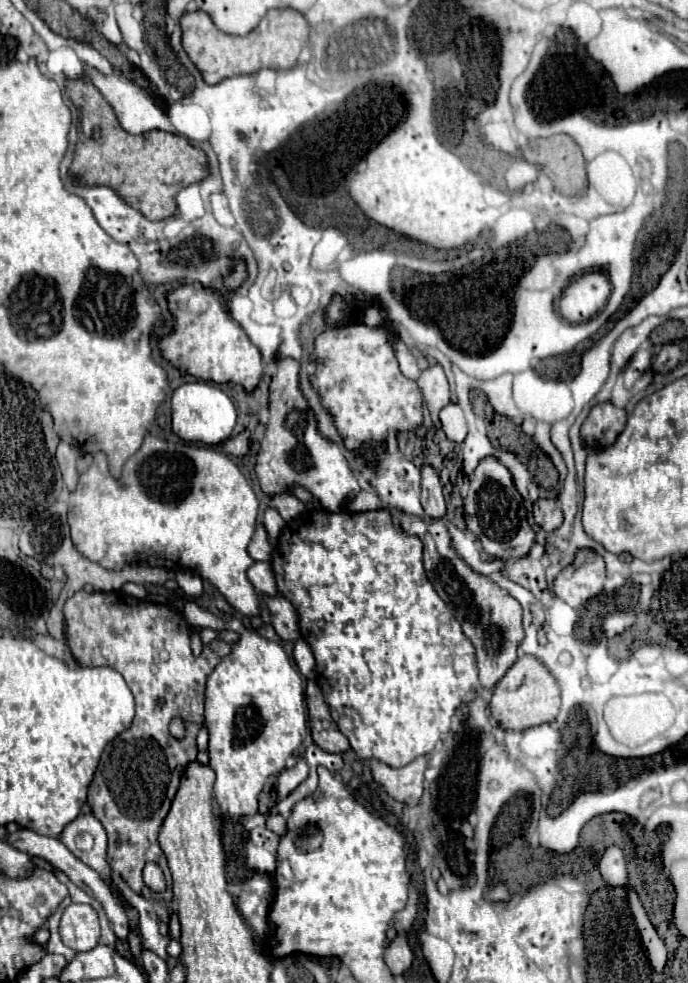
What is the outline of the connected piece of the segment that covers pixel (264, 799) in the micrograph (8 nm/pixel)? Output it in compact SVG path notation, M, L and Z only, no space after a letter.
M275 790L261 792L261 794L259 794L259 812L261 812L261 814L267 814L267 812L275 806L275 802L277 802Z

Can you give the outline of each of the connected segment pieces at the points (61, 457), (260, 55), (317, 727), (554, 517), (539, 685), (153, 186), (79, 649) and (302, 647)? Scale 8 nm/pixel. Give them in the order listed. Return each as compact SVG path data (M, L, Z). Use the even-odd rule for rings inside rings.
M59 442L55 456L57 456L57 464L59 464L61 474L63 474L63 482L65 482L67 490L73 492L75 486L77 486L77 480L79 480L79 474L77 474L77 468L75 468L77 454L73 452L73 448L67 442Z
M283 8L283 10L269 10L259 26L251 30L247 36L229 36L215 28L211 18L203 12L187 12L181 16L181 42L183 50L191 58L191 62L199 68L203 80L207 84L219 84L225 78L241 76L241 74L255 74L263 68L291 68L297 64L301 50L307 44L309 24L303 14Z
M309 680L307 690L305 690L305 700L307 700L307 710L309 710L309 726L311 726L311 736L315 744L331 754L343 754L349 750L347 738L339 732L337 724L333 722L329 708L323 700L323 694L319 686Z
M537 500L533 504L533 518L545 532L553 532L561 526L563 512L559 510L555 500Z
M521 656L505 676L495 684L493 698L491 698L491 716L497 720L499 726L511 730L525 730L529 726L545 724L555 720L561 706L559 686L549 670L533 656Z
M69 80L65 92L81 110L81 132L71 164L71 174L81 184L109 186L147 220L165 220L175 212L175 194L207 176L205 154L191 146L187 138L163 130L151 130L143 136L125 132L101 92L85 80Z
M79 590L63 604L63 616L65 640L73 658L81 666L115 668L135 696L135 718L131 726L105 746L93 782L89 784L87 802L109 838L107 862L113 874L121 876L135 894L171 900L171 872L165 854L159 848L157 834L171 808L185 768L197 756L195 736L203 726L207 674L231 652L231 646L219 638L205 644L203 652L195 658L189 646L191 626L181 610L167 604L139 600L125 592L103 594ZM185 702L193 712L183 708ZM173 718L185 722L185 738L181 740L169 732L169 722ZM147 862L155 862L165 872L167 890L163 894L153 894L145 886L141 870Z
M299 638L299 640L295 642L293 660L295 660L299 672L301 672L305 678L313 678L313 676L315 676L315 656L313 656L311 648L307 646L307 642L303 642L303 638Z

